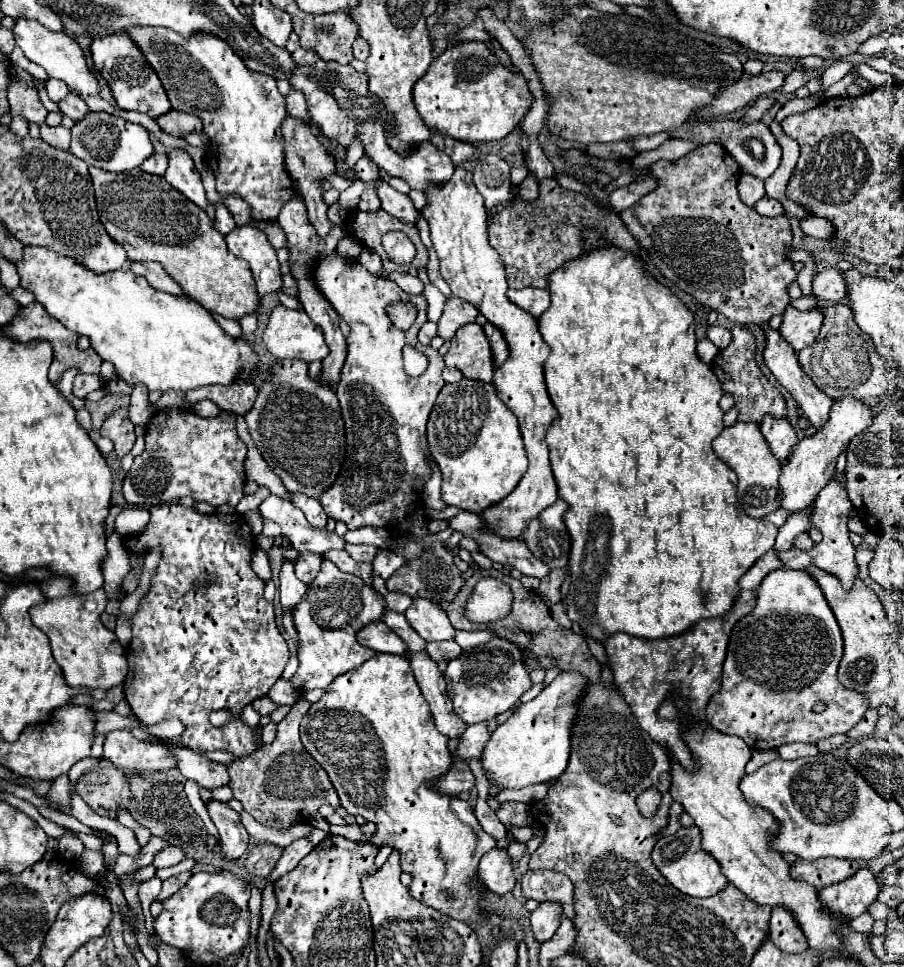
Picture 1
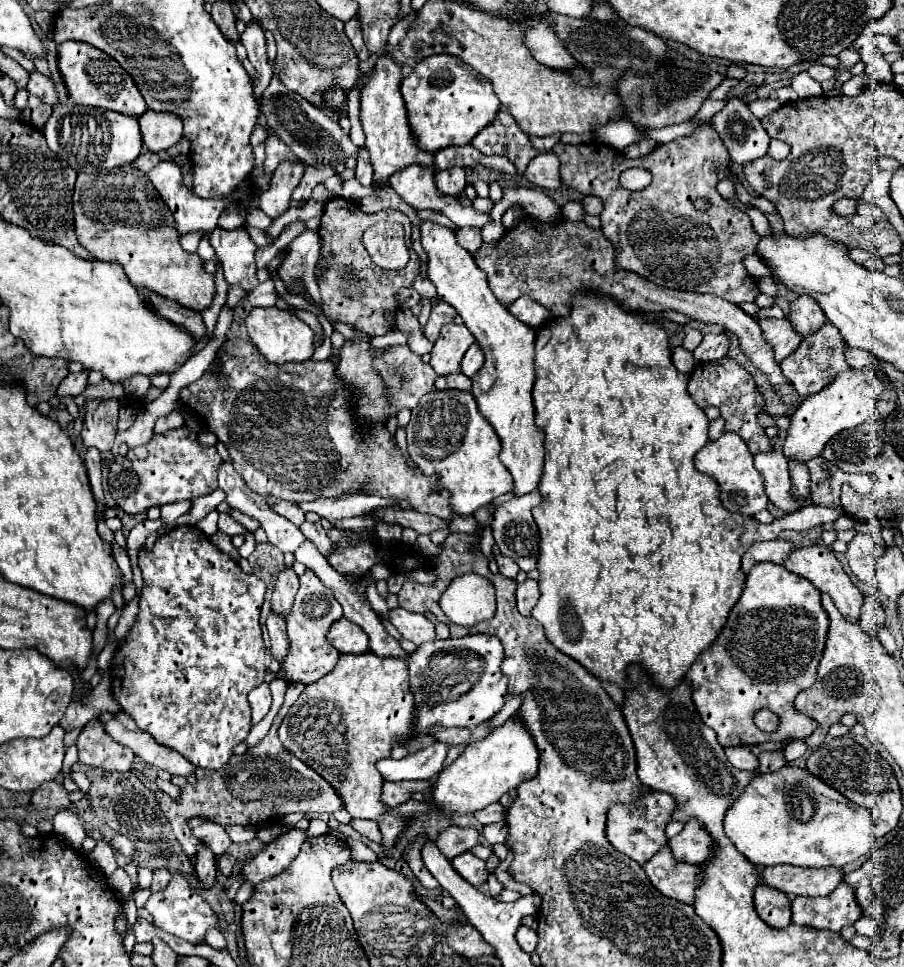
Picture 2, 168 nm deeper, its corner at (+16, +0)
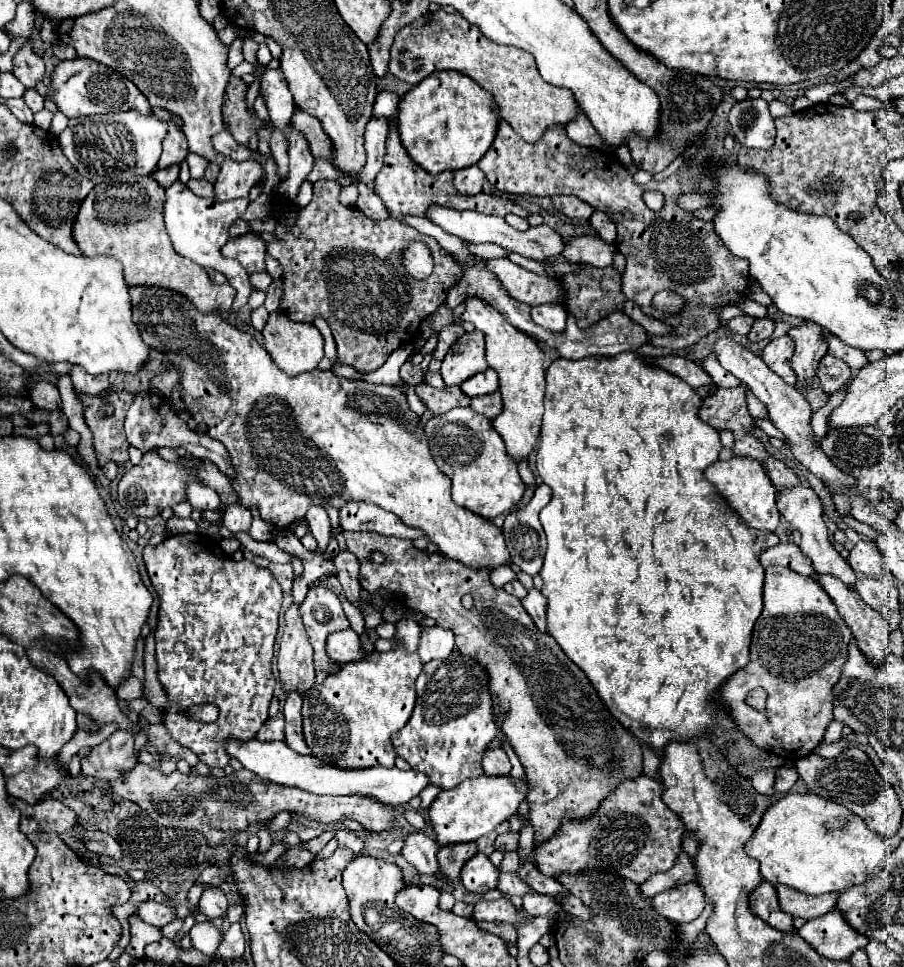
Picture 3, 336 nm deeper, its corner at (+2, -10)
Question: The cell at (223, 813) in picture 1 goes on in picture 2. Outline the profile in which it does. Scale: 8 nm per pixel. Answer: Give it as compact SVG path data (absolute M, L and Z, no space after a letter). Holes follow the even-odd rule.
M204 843L196 853L196 877L198 889L212 889L216 883L216 855Z

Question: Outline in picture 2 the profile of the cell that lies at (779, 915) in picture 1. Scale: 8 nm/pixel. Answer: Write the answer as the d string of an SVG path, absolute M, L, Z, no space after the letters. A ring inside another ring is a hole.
M758 885L754 889L754 907L760 919L774 929L784 929L790 925L790 901L784 893L768 885Z

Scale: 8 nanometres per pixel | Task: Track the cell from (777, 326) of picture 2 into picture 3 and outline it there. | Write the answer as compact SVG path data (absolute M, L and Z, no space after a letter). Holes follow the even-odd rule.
M782 335L778 339L772 339L764 351L762 351L762 361L776 373L780 375L786 383L796 383L796 375L790 367L790 359L794 355L794 341L790 335Z

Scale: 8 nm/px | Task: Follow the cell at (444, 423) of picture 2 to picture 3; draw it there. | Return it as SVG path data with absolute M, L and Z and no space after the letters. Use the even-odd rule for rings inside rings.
M454 407L444 415L434 415L424 431L434 463L452 479L452 499L458 505L468 507L484 519L494 519L496 515L510 511L522 499L526 485L508 457L502 437L486 415L480 415L470 407Z

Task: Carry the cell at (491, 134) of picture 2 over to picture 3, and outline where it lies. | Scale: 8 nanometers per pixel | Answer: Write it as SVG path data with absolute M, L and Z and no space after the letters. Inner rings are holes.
M500 121L500 131L496 133L496 139L494 139L492 147L478 161L478 167L484 171L486 179L500 193L516 193L516 195L532 195L532 197L576 195L578 199L584 199L594 209L604 211L614 221L614 225L618 229L616 243L618 243L620 253L626 257L626 269L622 273L622 291L624 291L624 295L630 301L636 301L646 315L650 315L656 320L670 323L678 333L676 337L652 337L650 339L652 345L662 345L662 347L670 347L670 349L688 347L690 343L694 343L700 337L704 337L704 335L708 335L708 333L718 329L720 309L724 309L728 305L738 305L748 297L748 281L750 281L748 279L750 277L748 261L730 253L730 249L722 243L722 239L718 237L718 233L716 233L712 223L696 219L692 215L692 211L686 211L686 209L682 209L678 205L678 197L682 193L678 173L670 175L664 181L654 181L652 179L648 185L642 187L642 185L634 183L632 175L620 163L616 153L578 147L576 143L570 143L570 139L566 137L564 127L550 127L550 131L546 131L542 141L538 141L536 145L530 145L506 121ZM646 189L658 189L658 191L664 193L666 203L664 203L664 207L660 211L650 211L644 205L642 193ZM664 289L678 293L686 301L686 307L684 307L684 311L681 314L668 315L666 313L665 315L652 307L652 297L658 291L664 291Z

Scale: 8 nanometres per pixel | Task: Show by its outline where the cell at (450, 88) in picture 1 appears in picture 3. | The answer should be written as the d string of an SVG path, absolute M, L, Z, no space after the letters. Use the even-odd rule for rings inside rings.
M438 71L412 87L398 105L400 139L412 159L430 173L476 165L498 133L494 95L458 71Z

